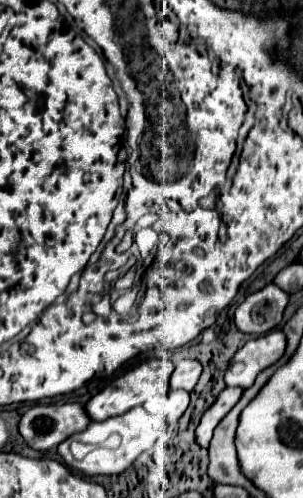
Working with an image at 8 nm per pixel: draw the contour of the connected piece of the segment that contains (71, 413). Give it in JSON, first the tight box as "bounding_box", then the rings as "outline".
{"bounding_box":[19,403,91,451],"outline":[[[83,403],[65,405],[35,405],[19,421],[19,433],[31,449],[47,451],[57,447],[67,437],[85,431],[91,417]]]}

